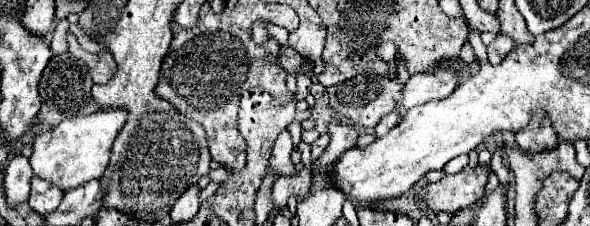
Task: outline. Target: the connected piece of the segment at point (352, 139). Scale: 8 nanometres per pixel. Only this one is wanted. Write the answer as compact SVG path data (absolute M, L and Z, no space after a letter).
M333 118L329 122L329 144L327 150L319 156L319 160L313 162L315 170L323 170L323 166L331 166L331 162L335 162L335 158L339 158L339 154L343 154L343 150L349 150L357 144L359 132L347 124L343 124L341 120Z

